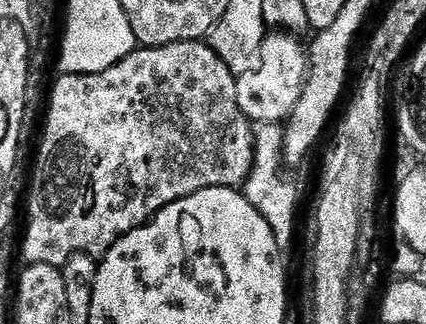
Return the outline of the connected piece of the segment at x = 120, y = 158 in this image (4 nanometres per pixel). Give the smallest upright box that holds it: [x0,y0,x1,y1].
[22,40,253,267]

